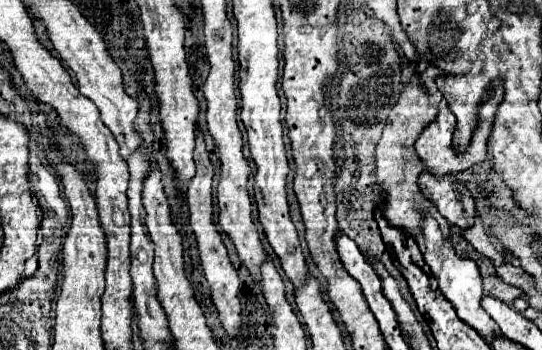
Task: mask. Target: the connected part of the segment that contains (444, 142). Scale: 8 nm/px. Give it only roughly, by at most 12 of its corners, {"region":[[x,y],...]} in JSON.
{"region":[[500,81],[486,91],[466,151],[452,147],[454,115],[440,105],[416,153],[434,177],[456,175],[486,159],[486,139],[502,101]]}

